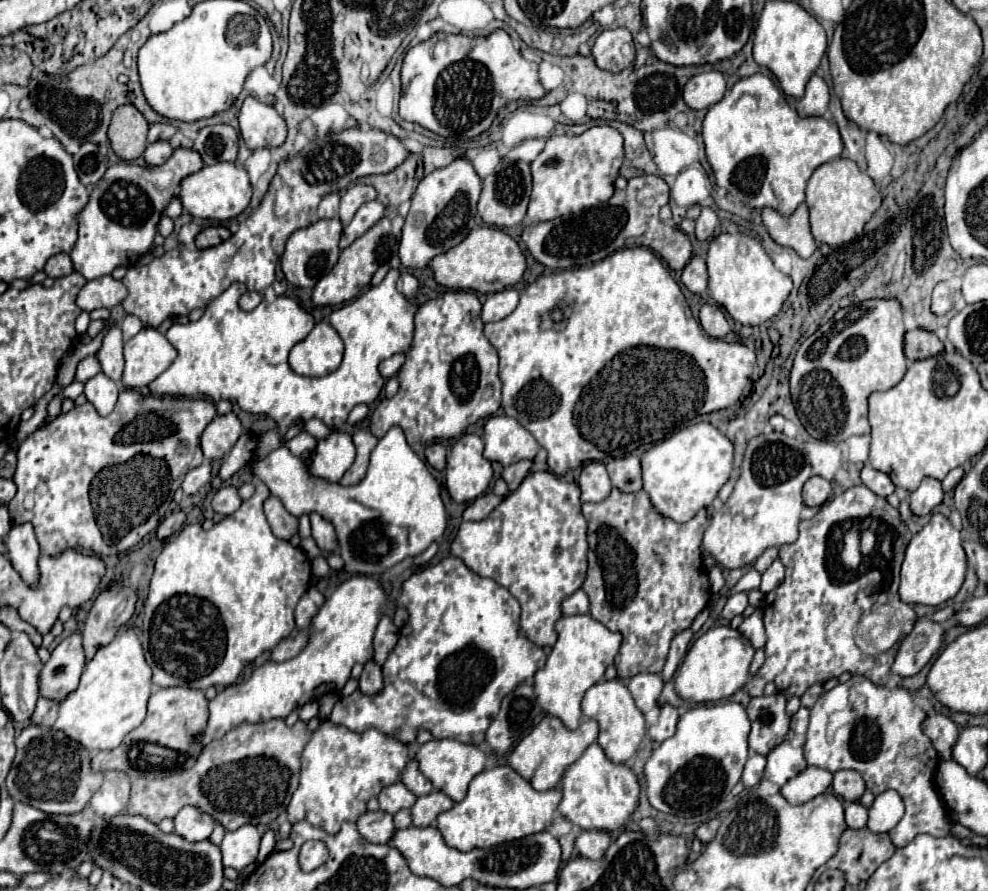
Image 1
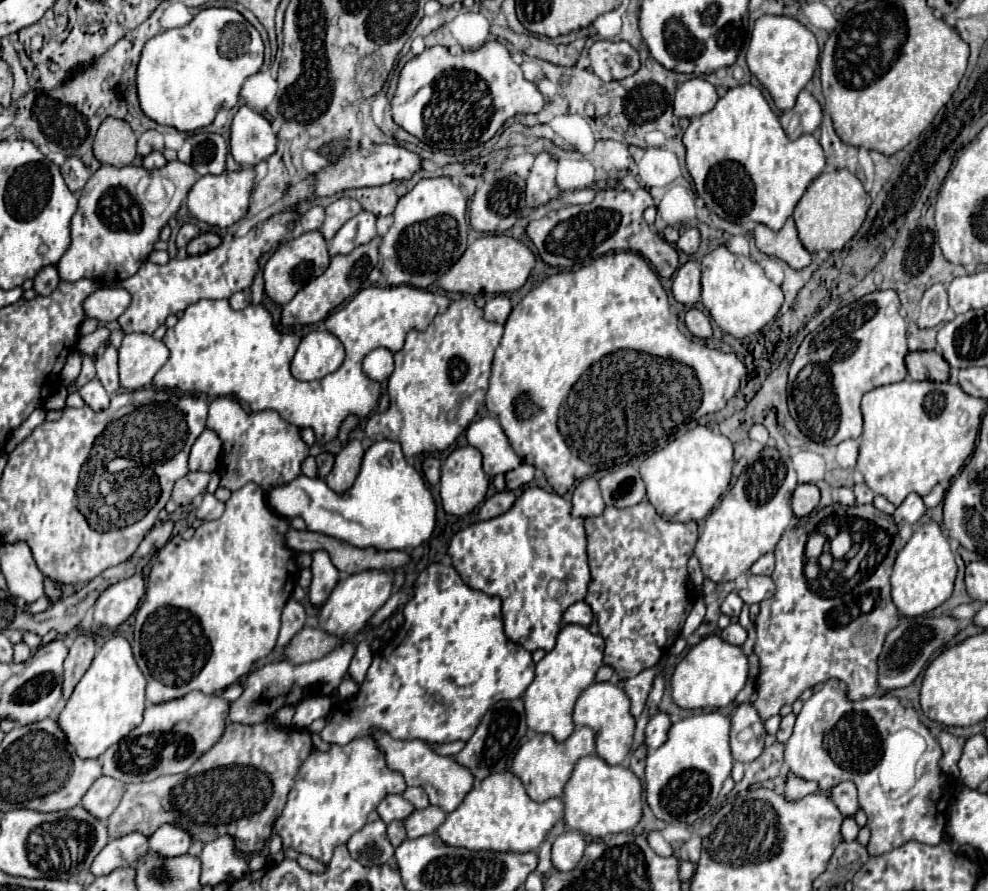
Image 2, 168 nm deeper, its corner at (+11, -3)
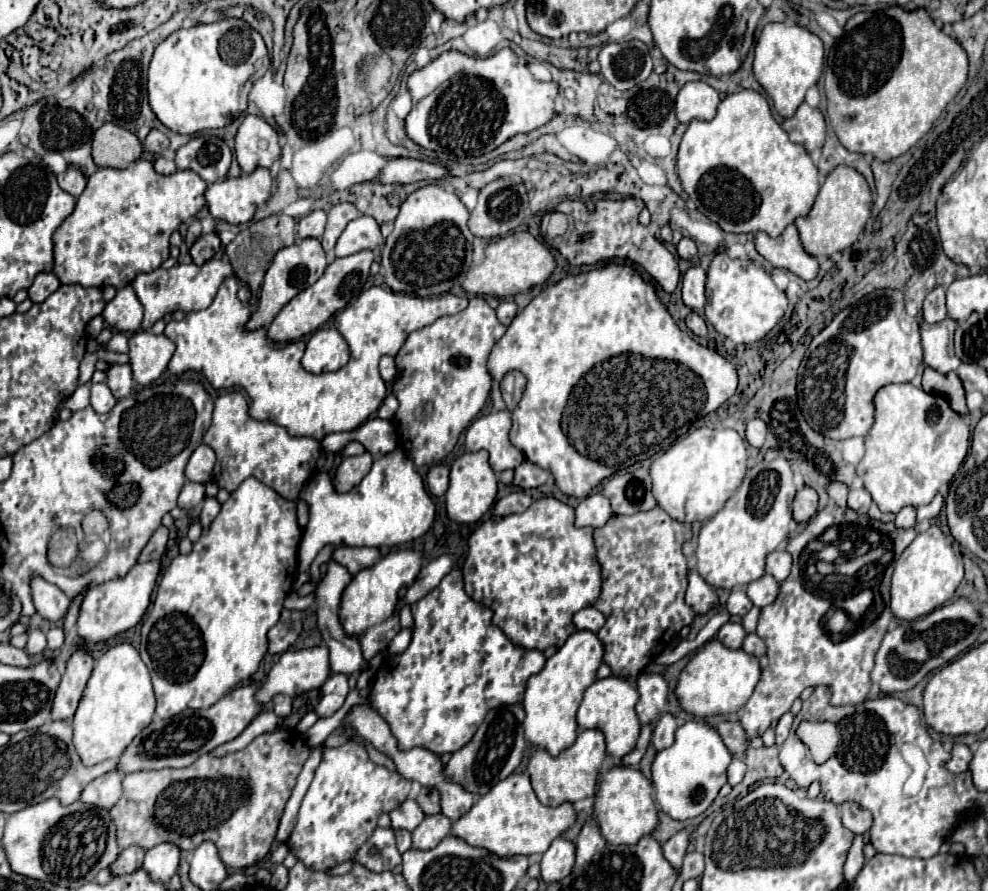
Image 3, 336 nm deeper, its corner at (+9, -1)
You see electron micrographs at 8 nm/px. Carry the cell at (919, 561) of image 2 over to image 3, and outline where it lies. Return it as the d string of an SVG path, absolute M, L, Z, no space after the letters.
M930 526L926 532L920 532L914 542L902 552L896 560L896 568L892 574L892 612L900 620L916 620L924 614L930 614L934 608L948 602L960 580L964 576L962 562L954 556L952 546L938 526Z

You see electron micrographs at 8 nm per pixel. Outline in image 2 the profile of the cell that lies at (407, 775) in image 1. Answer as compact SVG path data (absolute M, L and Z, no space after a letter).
M406 788L406 792L402 796L406 800L410 800L414 804L414 808L426 808L426 806L430 806L428 796L426 796L426 792L422 788Z

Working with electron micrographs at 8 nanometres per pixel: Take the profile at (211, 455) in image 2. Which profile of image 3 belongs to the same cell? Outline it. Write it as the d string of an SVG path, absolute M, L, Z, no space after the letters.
M200 444L188 460L186 478L192 482L208 482L212 480L212 470L216 464L216 454L208 444Z

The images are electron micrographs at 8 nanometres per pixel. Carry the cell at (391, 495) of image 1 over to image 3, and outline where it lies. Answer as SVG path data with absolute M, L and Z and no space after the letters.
M396 448L388 454L384 454L382 458L374 460L370 474L366 474L366 478L360 482L358 486L354 486L350 492L346 494L338 494L332 488L330 476L326 472L316 474L316 478L312 478L300 492L300 500L304 500L310 506L310 520L308 526L304 528L304 536L302 536L298 547L298 570L300 572L308 572L312 560L316 558L318 550L324 548L326 544L346 544L346 546L400 546L400 544L408 544L416 538L422 538L432 522L434 522L434 502L432 498L426 494L424 490L424 482L420 478L420 474L414 470L412 460L404 454L404 450Z

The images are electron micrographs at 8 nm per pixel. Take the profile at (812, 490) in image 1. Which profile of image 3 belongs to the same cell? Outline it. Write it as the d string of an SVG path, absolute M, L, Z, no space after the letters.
M804 486L796 498L794 498L794 520L796 522L806 522L808 518L812 518L816 514L816 508L818 508L818 494L814 488L810 486Z

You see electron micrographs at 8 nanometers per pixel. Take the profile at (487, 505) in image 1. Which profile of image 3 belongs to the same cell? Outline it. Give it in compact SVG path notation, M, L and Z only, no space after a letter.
M512 492L500 498L494 504L494 516L508 516L516 512L524 512L532 504L532 496L526 492Z

